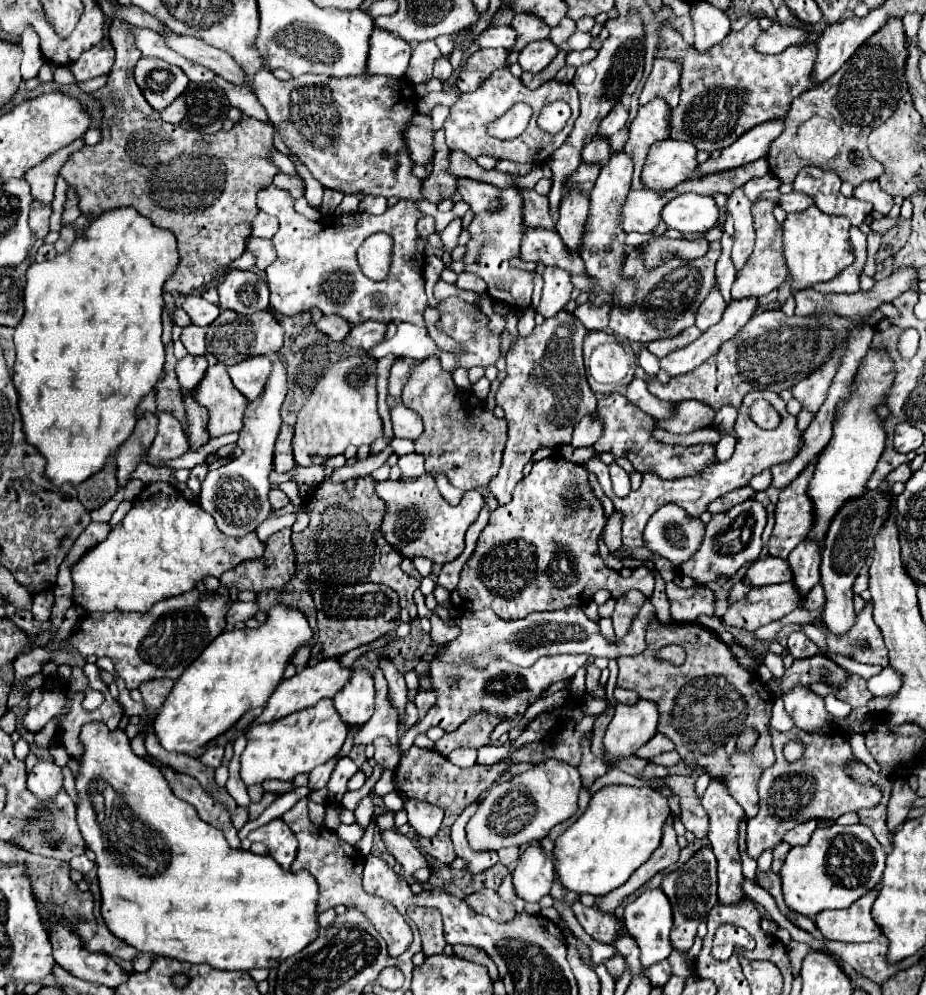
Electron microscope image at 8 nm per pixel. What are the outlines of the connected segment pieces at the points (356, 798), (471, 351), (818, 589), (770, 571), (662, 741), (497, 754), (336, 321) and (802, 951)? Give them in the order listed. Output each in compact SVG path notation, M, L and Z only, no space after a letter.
M376 765L374 767L373 773L371 777L369 777L365 785L358 791L348 791L346 794L343 796L341 805L351 811L354 811L358 802L370 794L371 790L373 789L374 785L376 782L379 780L381 774L383 772L383 769L381 766Z
M446 298L446 300L440 300L438 310L442 312L440 330L444 334L452 336L454 340L460 340L466 346L466 352L456 354L460 366L464 366L464 368L472 368L472 366L486 368L488 364L496 364L496 360L500 356L500 348L498 348L500 346L500 336L490 334L490 330L486 328L488 326L488 318L484 314L476 312L476 306L466 304L460 298Z
M818 584L818 586L814 586L814 590L810 590L810 594L806 596L806 600L804 600L802 608L806 608L806 610L816 610L816 608L824 606L824 602L826 602L824 590L822 590L822 586Z
M766 556L764 560L754 562L746 570L742 582L754 588L768 586L768 584L782 584L782 582L790 582L790 570L786 570L786 560Z
M656 734L650 742L646 742L636 752L636 756L638 758L644 758L644 760L650 760L650 758L654 758L658 754L664 754L664 752L670 752L670 750L674 750L674 742L670 738L666 738L664 734Z
M514 741L502 746L492 746L492 744L488 744L488 746L484 746L484 748L478 750L478 760L476 760L476 762L478 762L478 764L484 764L484 766L496 764L513 746Z
M322 316L316 322L316 328L318 328L318 332L322 332L324 336L328 336L330 340L336 340L336 342L346 338L346 334L350 332L350 326L342 318L336 318L336 316Z
M790 942L788 946L792 946L790 950L790 962L792 962L792 972L794 976L800 972L800 964L804 960L804 956L810 952L810 948L806 944L798 944L798 942Z

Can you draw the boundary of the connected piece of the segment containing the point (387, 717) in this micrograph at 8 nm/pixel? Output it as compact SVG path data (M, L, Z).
M380 668L374 672L374 682L376 682L374 686L376 688L376 712L370 718L370 722L366 722L366 726L358 730L354 744L370 744L378 736L386 736L390 738L392 746L396 749L398 748L398 714L388 702L388 684Z

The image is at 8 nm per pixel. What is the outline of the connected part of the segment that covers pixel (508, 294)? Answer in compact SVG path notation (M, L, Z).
M506 188L502 192L502 206L494 210L494 214L478 214L468 232L472 234L468 242L468 252L464 258L466 272L480 276L488 284L488 296L496 296L496 300L508 304L514 310L532 308L530 296L534 286L534 276L528 270L520 270L510 266L512 258L520 258L520 240L522 240L522 196L520 188Z

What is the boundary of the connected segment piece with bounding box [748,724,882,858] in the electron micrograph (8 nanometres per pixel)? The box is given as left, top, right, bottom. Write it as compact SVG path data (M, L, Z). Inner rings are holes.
M768 726L772 734L772 748L776 762L760 776L760 812L748 820L748 854L758 858L766 848L782 842L784 832L806 820L838 820L846 812L858 812L860 808L872 808L880 802L882 794L878 786L862 786L846 776L846 762L852 758L850 732L840 726L824 726L816 732L778 732ZM788 740L802 740L806 744L804 758L790 764L782 756L782 748Z

